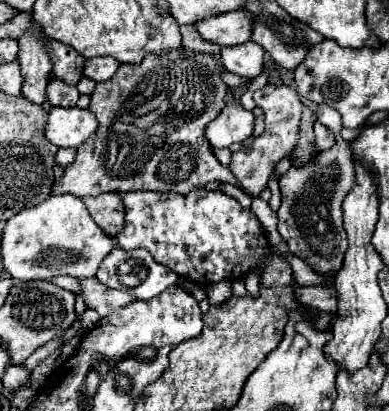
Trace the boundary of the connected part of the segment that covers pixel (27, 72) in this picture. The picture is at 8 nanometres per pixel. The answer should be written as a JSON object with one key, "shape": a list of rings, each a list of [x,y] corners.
{"shape":[[[32,19],[32,25],[28,27],[28,31],[18,39],[20,43],[20,51],[18,51],[18,59],[20,59],[20,67],[22,67],[22,77],[24,77],[24,85],[22,85],[22,95],[26,99],[30,99],[32,103],[44,103],[46,101],[46,91],[44,87],[48,85],[48,75],[52,71],[52,59],[50,59],[50,39],[44,35],[44,29],[40,27],[40,23],[36,23]]]}

